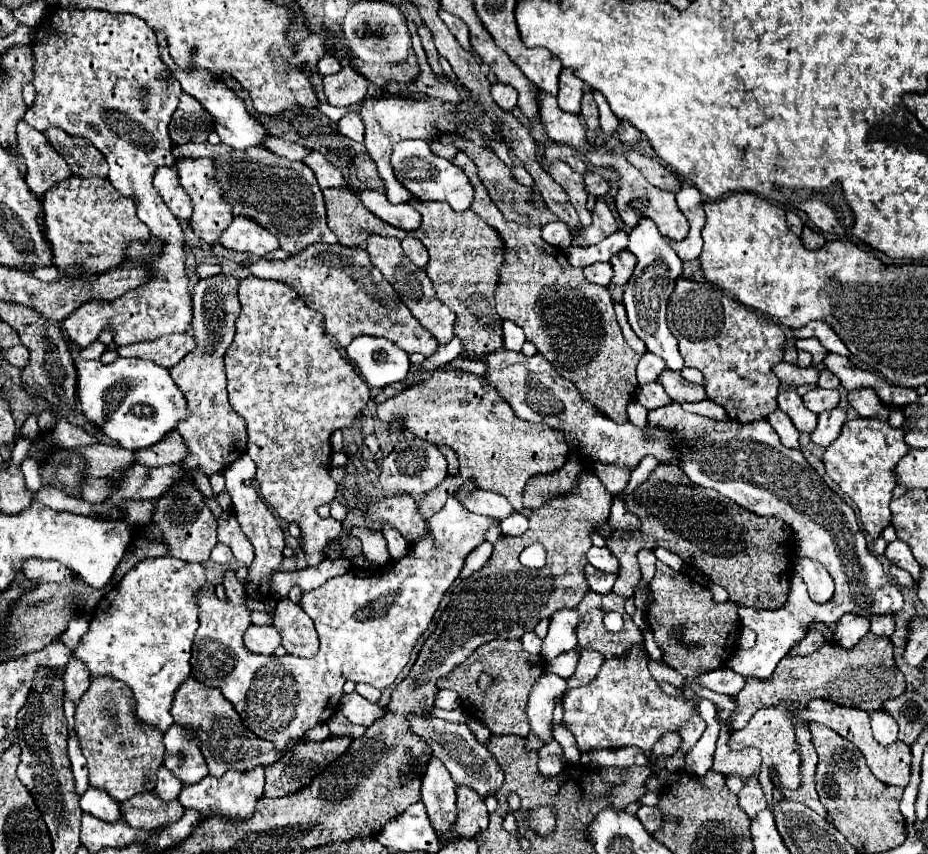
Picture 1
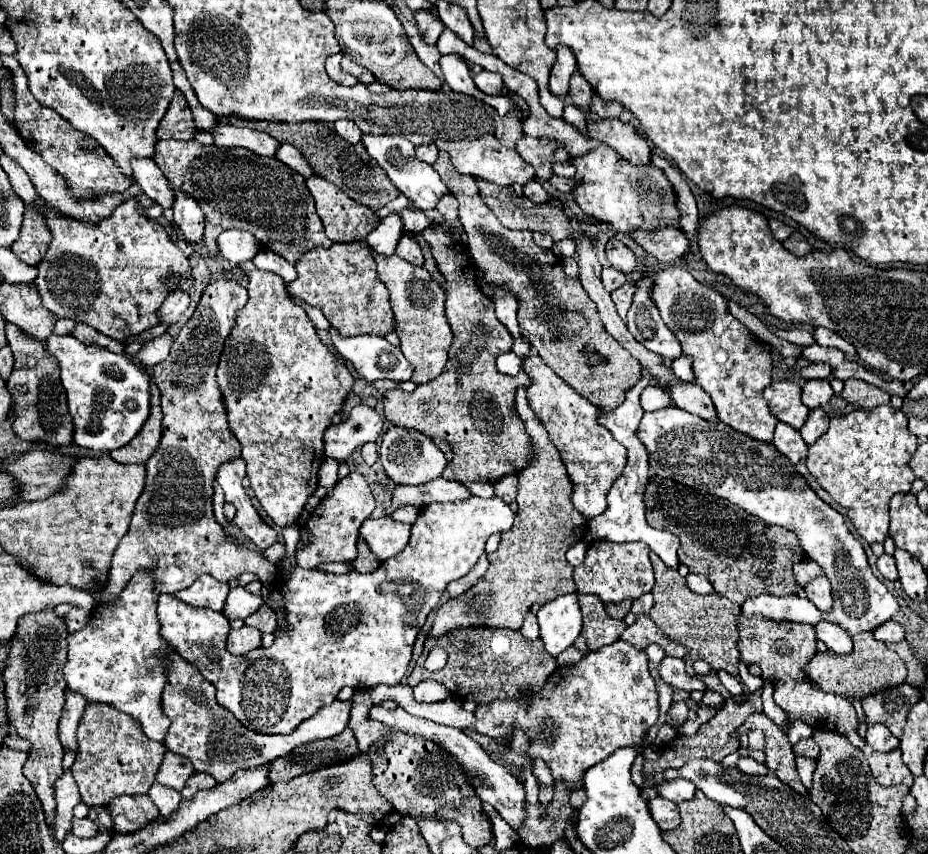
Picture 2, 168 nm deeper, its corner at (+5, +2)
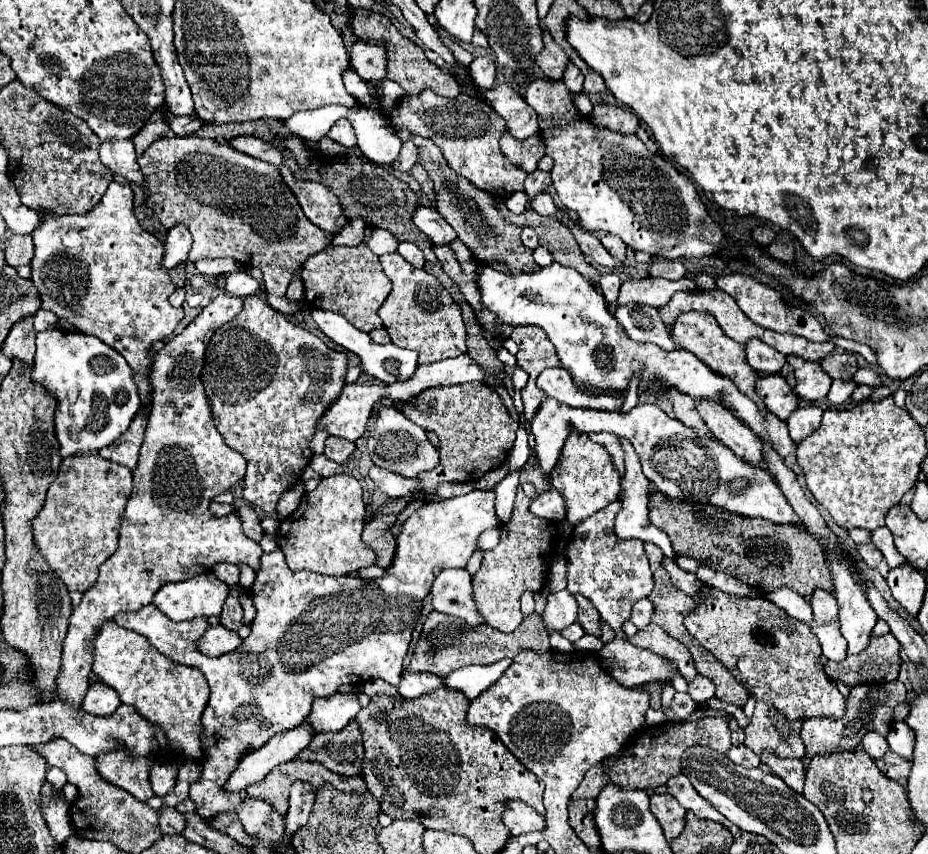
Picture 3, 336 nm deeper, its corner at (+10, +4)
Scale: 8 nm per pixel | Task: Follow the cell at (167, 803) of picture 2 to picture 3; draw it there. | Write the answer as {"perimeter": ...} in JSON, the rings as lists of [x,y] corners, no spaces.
{"perimeter":[[[152,797],[148,801],[158,813],[160,813],[160,831],[164,835],[176,835],[184,831],[184,815],[178,813],[174,807],[164,807],[164,799],[162,797]]]}

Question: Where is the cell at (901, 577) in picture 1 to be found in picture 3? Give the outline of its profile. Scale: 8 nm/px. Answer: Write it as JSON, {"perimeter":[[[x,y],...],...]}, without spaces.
{"perimeter":[[[864,543],[864,545],[858,545],[858,555],[862,557],[862,561],[868,565],[868,567],[876,567],[880,561],[882,561],[882,553],[880,549],[876,549],[872,543]]]}

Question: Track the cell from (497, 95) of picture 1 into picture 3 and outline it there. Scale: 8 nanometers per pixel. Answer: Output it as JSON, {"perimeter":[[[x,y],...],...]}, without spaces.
{"perimeter":[[[482,55],[482,57],[476,57],[470,67],[470,77],[474,79],[474,83],[480,87],[480,89],[492,89],[494,85],[494,77],[496,77],[496,65],[494,61],[488,57],[488,55]]]}

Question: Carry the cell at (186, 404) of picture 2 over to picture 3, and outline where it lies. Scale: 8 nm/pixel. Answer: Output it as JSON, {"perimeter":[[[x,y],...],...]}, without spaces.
{"perimeter":[[[228,293],[214,297],[182,333],[178,333],[172,341],[164,345],[164,349],[160,349],[154,355],[152,373],[150,373],[150,383],[154,387],[152,409],[148,417],[146,437],[140,447],[138,465],[132,471],[134,489],[126,503],[126,511],[122,515],[120,545],[116,553],[106,563],[102,563],[98,581],[82,595],[82,603],[72,611],[68,635],[64,639],[62,667],[60,667],[60,675],[56,677],[56,699],[74,709],[82,709],[82,697],[86,695],[90,685],[88,681],[88,675],[92,671],[90,637],[98,633],[98,625],[102,625],[102,621],[114,619],[114,613],[118,611],[138,611],[150,605],[154,593],[162,585],[170,581],[186,581],[194,575],[208,573],[216,563],[234,563],[234,565],[246,563],[252,569],[258,569],[260,565],[262,547],[250,537],[246,537],[238,513],[232,511],[224,517],[214,517],[208,509],[210,499],[214,495],[232,489],[240,479],[244,479],[244,473],[246,473],[246,461],[240,457],[238,451],[230,449],[222,441],[222,435],[214,429],[214,421],[210,417],[210,401],[200,381],[204,351],[210,337],[214,335],[216,329],[220,329],[230,319],[234,319],[242,311],[242,305],[244,305],[244,299],[230,297]]]}

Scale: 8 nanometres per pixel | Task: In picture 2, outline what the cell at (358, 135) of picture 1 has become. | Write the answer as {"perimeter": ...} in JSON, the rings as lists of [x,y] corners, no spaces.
{"perimeter":[[[341,119],[341,121],[335,121],[333,125],[335,131],[337,131],[343,139],[347,139],[349,143],[359,143],[359,141],[361,141],[361,131],[359,131],[359,127],[357,127],[353,121]]]}

